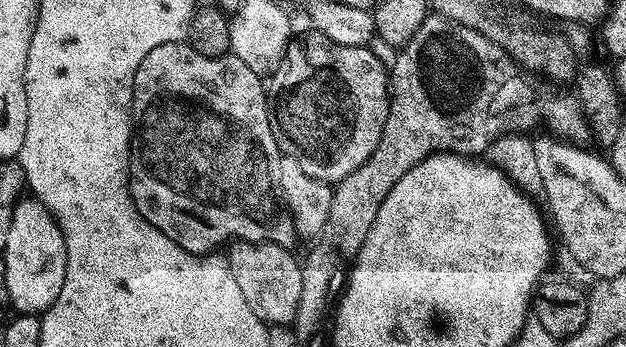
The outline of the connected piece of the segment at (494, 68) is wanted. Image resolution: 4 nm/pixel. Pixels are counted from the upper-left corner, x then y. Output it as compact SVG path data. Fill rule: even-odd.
M428 17L422 23L422 27L418 27L418 31L414 31L414 35L397 53L400 54L397 55L396 62L391 62L390 65L390 100L388 102L388 114L386 115L386 127L382 131L382 139L378 139L378 147L374 147L374 155L370 155L370 159L366 159L366 163L362 163L362 167L350 171L350 175L343 177L335 186L332 194L330 215L328 216L330 229L331 232L336 232L337 247L342 252L348 253L348 255L355 255L360 250L366 235L370 231L370 223L374 223L374 215L378 215L378 207L382 207L382 199L386 199L386 195L390 195L390 190L393 189L394 183L398 183L398 179L402 179L402 175L406 175L406 171L410 171L418 163L422 163L434 153L483 154L490 147L490 143L494 139L501 137L503 133L531 130L535 126L532 124L537 124L538 110L545 110L549 101L547 96L540 97L536 101L536 92L540 89L541 81L539 76L522 70L498 43L491 42L490 39L484 38L478 31L471 30L470 27L467 27L467 29L456 28L456 25L447 25L444 24L444 21L431 20Z

